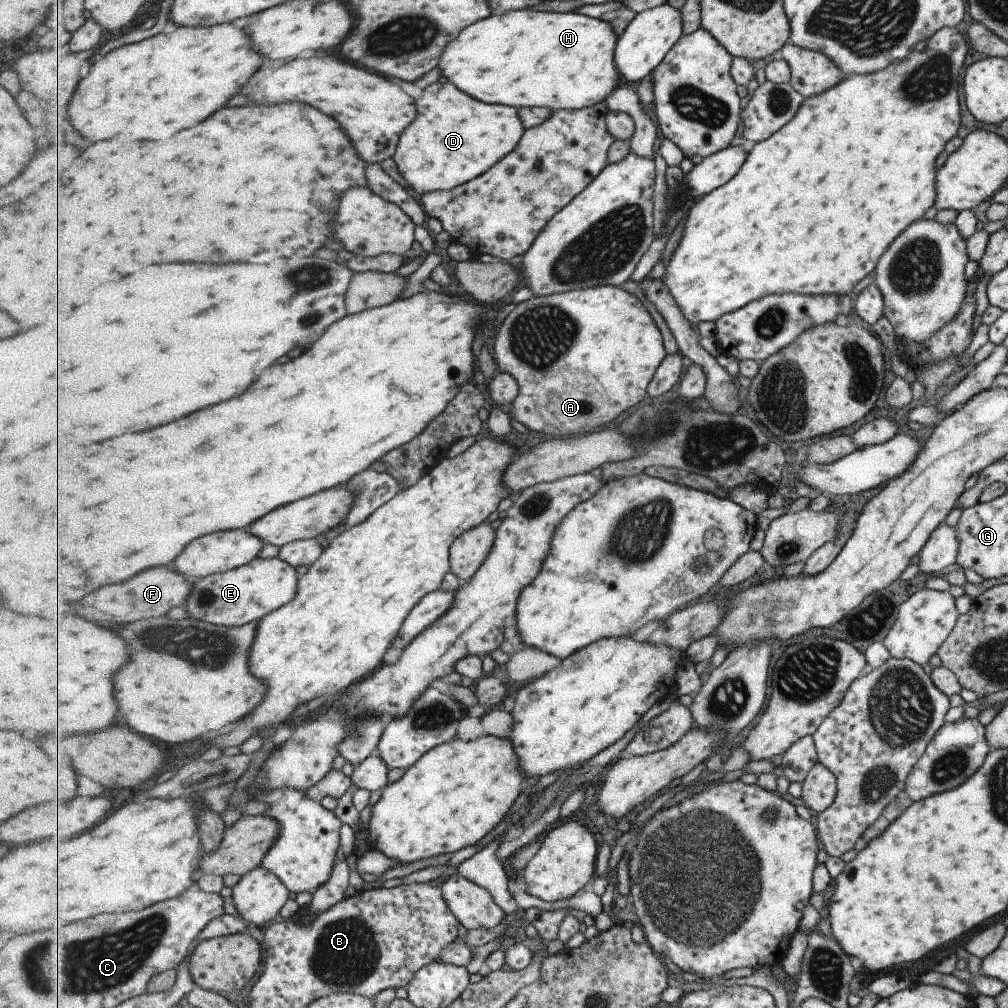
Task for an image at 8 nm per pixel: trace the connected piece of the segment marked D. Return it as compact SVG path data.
M451 81L431 83L423 90L416 104L417 118L403 132L393 160L398 172L401 172L401 176L407 180L409 186L422 196L437 190L453 190L485 174L517 148L527 129L521 116L517 114L517 108L491 106L483 101L479 102L477 98L465 94Z

